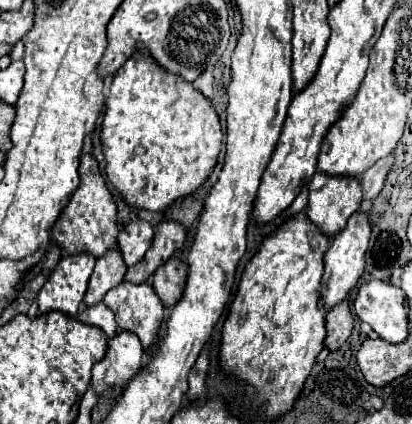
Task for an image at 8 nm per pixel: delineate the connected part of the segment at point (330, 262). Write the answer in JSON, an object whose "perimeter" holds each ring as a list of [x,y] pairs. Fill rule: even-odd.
{"perimeter":[[[352,214],[346,228],[336,238],[332,238],[330,248],[324,254],[324,276],[322,276],[324,294],[320,294],[324,308],[332,308],[338,302],[342,302],[348,296],[348,292],[356,286],[358,278],[364,272],[364,254],[368,248],[368,238],[370,238],[370,222],[366,214]]]}

